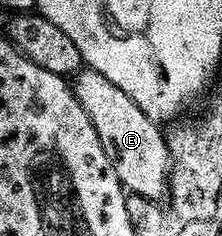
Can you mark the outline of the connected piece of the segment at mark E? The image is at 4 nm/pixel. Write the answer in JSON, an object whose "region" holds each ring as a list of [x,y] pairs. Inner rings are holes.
{"region":[[[81,69],[75,75],[74,89],[76,99],[82,108],[86,108],[86,116],[90,116],[90,124],[94,124],[98,140],[102,140],[102,148],[110,164],[114,164],[114,172],[125,191],[143,198],[163,199],[170,190],[170,159],[165,131],[146,116],[146,112],[122,92],[122,88],[110,84],[107,74]]]}

